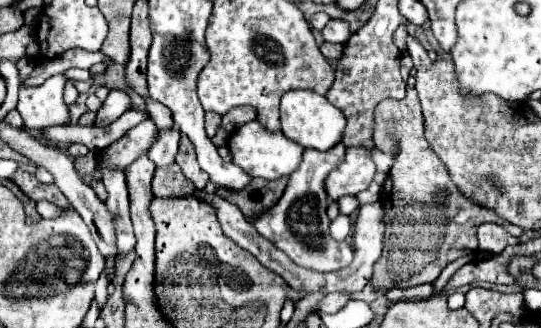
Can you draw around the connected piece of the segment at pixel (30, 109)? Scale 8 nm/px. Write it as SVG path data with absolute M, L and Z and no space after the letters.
M50 77L40 87L20 87L18 111L28 129L46 129L54 125L68 125L70 111L62 101L62 89L68 77Z

